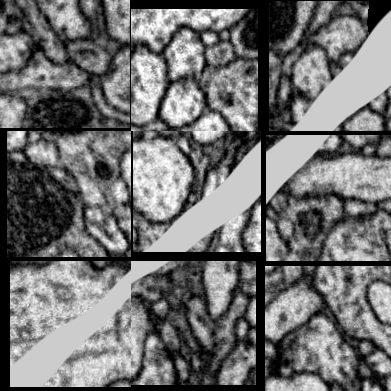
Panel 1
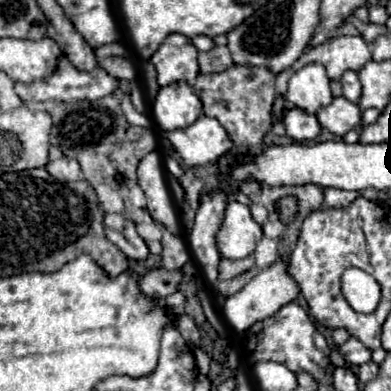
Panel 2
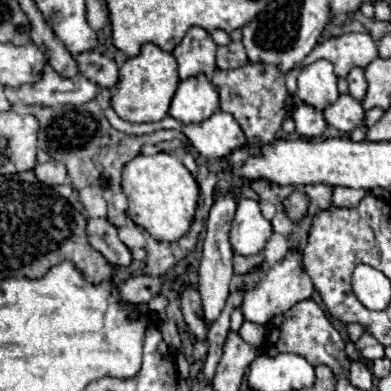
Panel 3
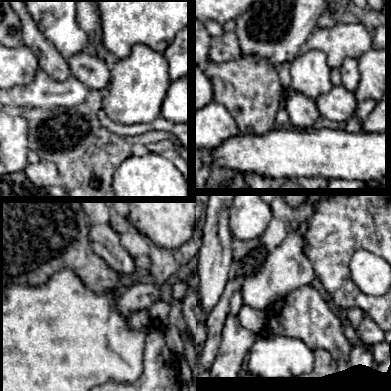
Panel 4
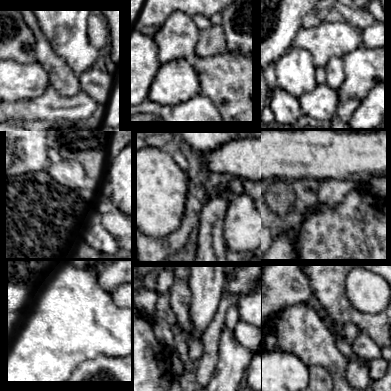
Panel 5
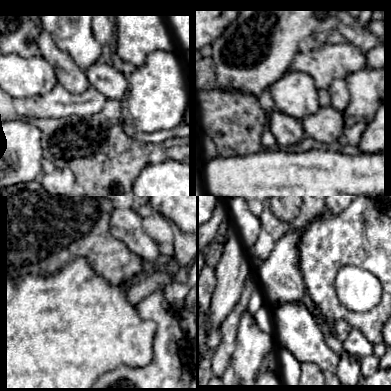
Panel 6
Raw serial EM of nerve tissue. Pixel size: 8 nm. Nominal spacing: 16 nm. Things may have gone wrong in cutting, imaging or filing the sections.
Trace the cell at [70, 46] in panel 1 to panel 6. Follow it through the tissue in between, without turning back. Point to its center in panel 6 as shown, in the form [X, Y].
[108, 80]

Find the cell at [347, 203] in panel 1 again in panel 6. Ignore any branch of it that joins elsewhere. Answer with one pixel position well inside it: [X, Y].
[340, 196]

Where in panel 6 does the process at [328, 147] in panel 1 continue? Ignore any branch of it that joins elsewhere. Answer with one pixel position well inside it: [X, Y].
[288, 131]

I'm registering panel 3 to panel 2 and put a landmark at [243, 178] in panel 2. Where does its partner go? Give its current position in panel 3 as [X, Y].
[254, 175]

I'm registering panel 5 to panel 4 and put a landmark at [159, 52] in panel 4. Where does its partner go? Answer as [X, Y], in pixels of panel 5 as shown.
[149, 37]

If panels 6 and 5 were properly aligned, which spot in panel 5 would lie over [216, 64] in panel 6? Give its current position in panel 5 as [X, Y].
[226, 31]

